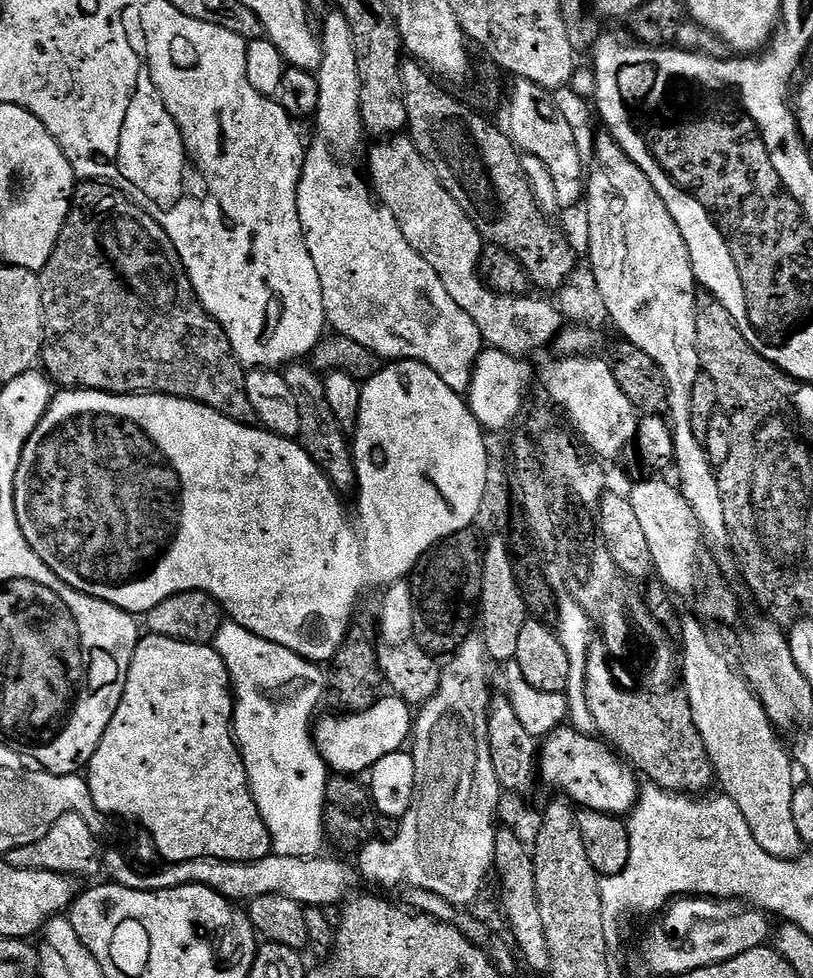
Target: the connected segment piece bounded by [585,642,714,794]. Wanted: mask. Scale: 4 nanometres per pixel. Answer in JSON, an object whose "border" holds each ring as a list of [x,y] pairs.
{"border":[[[592,642],[586,662],[585,698],[596,723],[596,732],[645,781],[668,792],[707,793],[707,788],[714,784],[714,773],[706,746],[694,726],[687,693],[683,690],[623,692],[616,685],[608,663],[608,649],[603,643]]]}

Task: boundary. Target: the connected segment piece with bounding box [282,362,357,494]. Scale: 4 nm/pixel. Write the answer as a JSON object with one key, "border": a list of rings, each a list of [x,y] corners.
{"border":[[[293,362],[283,369],[286,384],[290,386],[294,399],[298,402],[301,432],[298,443],[310,454],[314,463],[324,471],[324,476],[337,493],[345,494],[357,487],[356,463],[352,461],[352,449],[346,430],[334,418],[334,410],[330,410],[330,401],[326,398],[324,376],[312,366],[304,362]]]}

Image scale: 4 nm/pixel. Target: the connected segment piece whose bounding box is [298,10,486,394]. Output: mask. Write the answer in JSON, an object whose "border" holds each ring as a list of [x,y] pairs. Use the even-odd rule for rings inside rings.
{"border":[[[339,10],[329,11],[323,17],[324,32],[319,33],[322,46],[322,62],[316,69],[318,82],[318,110],[314,117],[316,141],[304,153],[304,165],[298,182],[298,218],[302,222],[306,250],[314,258],[314,270],[318,270],[318,282],[322,282],[324,319],[333,333],[352,338],[361,346],[380,357],[384,362],[417,360],[450,386],[450,390],[467,393],[472,381],[472,370],[486,345],[474,318],[446,294],[442,278],[406,242],[406,234],[398,226],[394,214],[384,207],[374,195],[369,181],[360,177],[352,165],[352,155],[365,137],[364,123],[360,120],[360,75],[356,65],[354,34],[350,22]]]}

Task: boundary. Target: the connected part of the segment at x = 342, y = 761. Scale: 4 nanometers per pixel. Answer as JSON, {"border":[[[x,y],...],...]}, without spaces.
{"border":[[[393,694],[381,695],[375,704],[361,712],[335,715],[321,715],[315,721],[316,748],[333,773],[353,778],[359,777],[359,772],[367,773],[386,754],[401,751],[409,743],[414,727],[413,705]]]}

